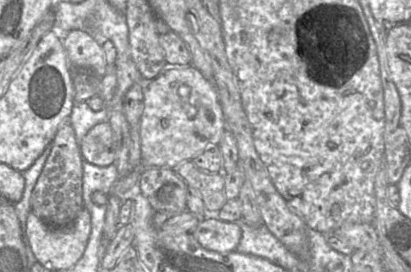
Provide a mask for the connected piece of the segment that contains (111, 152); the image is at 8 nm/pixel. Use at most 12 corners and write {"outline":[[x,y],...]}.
{"outline":[[108,121],[92,127],[79,146],[84,161],[114,163],[119,141]]}

